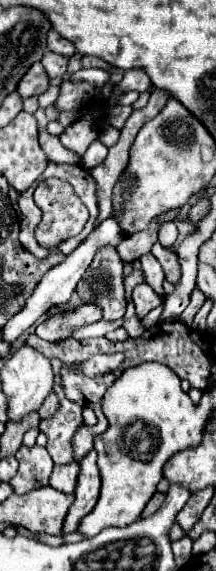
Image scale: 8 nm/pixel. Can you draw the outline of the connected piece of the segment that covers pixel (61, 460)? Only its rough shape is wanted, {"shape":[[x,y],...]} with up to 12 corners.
{"shape":[[61,362],[53,392],[59,410],[39,422],[55,464],[73,462],[71,436],[83,424],[81,406],[69,402],[61,386]]}

